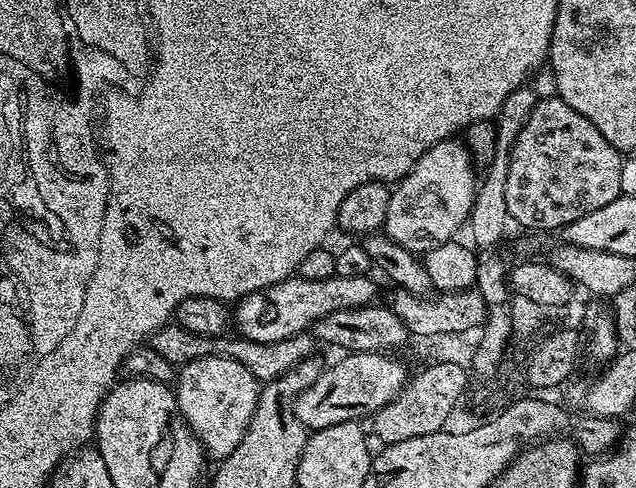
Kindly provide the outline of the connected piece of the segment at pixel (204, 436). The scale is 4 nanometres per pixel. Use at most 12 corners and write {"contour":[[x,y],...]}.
{"contour":[[197,357],[176,402],[209,458],[238,447],[262,382],[242,363]]}

